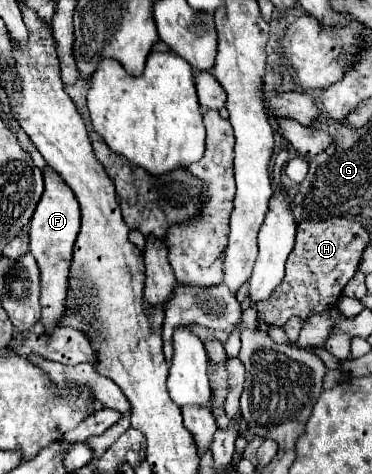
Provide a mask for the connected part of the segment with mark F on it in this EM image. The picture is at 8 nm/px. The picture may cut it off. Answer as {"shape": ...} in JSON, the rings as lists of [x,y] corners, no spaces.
{"shape":[[[44,167],[44,195],[32,215],[30,221],[30,253],[36,257],[42,277],[42,325],[46,327],[46,333],[58,327],[58,319],[64,315],[64,301],[66,301],[66,289],[68,289],[68,273],[72,263],[72,247],[80,229],[80,207],[74,199],[74,193],[66,187],[62,177],[52,169]]]}

